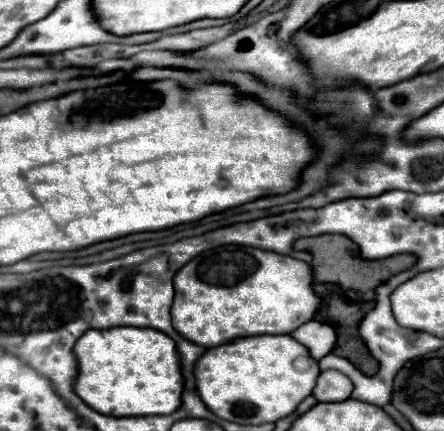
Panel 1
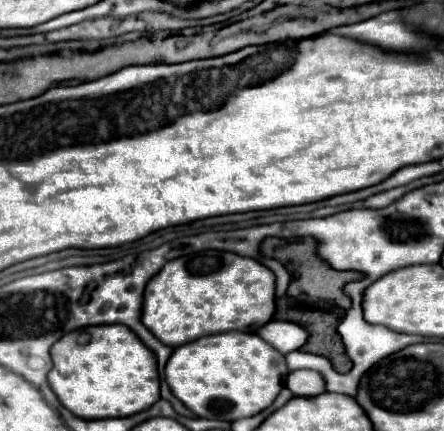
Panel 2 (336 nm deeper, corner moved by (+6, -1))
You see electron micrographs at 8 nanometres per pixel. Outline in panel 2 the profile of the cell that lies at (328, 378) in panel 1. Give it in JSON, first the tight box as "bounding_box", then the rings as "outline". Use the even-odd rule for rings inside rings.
{"bounding_box":[286,370,326,396],"outline":[[[294,370],[286,378],[286,386],[294,396],[318,396],[326,392],[326,384],[322,374],[316,370]]]}

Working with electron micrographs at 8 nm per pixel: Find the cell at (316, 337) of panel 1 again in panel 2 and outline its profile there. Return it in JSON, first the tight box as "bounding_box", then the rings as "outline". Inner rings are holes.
{"bounding_box":[258,320,308,354],"outline":[[[272,320],[258,330],[258,336],[264,338],[270,346],[274,346],[282,354],[290,354],[300,350],[302,344],[308,340],[308,332],[296,322],[282,322]]]}

